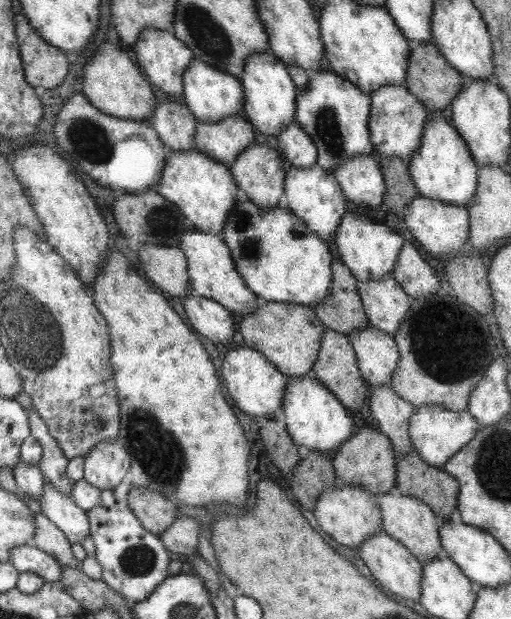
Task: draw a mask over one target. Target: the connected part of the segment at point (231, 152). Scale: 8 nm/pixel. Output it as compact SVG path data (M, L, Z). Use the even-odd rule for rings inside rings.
M241 116L225 117L214 123L197 121L197 124L194 148L223 165L231 166L253 145L253 130Z

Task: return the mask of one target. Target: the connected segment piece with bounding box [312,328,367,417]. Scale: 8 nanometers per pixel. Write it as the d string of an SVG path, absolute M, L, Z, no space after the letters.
M325 328L322 348L319 348L318 360L315 361L312 372L315 378L327 387L327 390L332 391L338 397L343 406L359 417L360 408L367 398L367 390L365 390L363 380L359 376L358 366L355 366L355 356L351 354L351 344L347 342L347 338L343 334Z

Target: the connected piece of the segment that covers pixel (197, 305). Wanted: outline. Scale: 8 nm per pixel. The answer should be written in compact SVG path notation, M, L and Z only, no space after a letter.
M187 293L182 300L183 310L196 333L213 344L219 344L219 350L227 350L223 344L227 344L233 336L233 320L229 318L226 307L221 308L218 302L193 293Z

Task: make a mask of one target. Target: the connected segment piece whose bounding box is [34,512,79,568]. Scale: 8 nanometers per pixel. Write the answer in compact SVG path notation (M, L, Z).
M41 512L35 513L34 543L35 547L53 557L58 564L69 566L69 568L79 567L79 562L73 559L70 542Z

